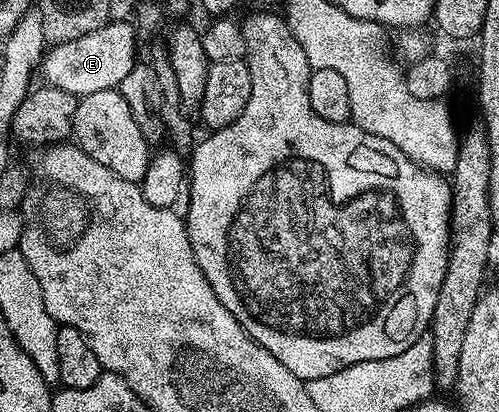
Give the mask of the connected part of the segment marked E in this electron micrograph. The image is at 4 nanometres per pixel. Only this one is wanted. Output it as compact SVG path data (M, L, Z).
M113 20L91 34L54 43L44 53L39 65L39 72L45 75L44 83L61 91L69 91L78 98L99 90L116 89L123 82L127 70L131 70L138 59L137 36L132 27L132 23L124 20Z

